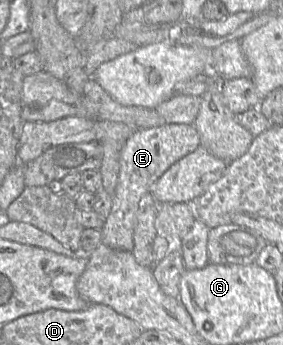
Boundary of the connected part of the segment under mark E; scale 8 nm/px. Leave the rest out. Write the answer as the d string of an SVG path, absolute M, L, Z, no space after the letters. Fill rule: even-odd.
M165 123L153 128L134 129L121 149L113 205L101 228L101 243L113 249L132 252L137 215L148 200L151 188L174 163L199 146L200 136L193 124Z

